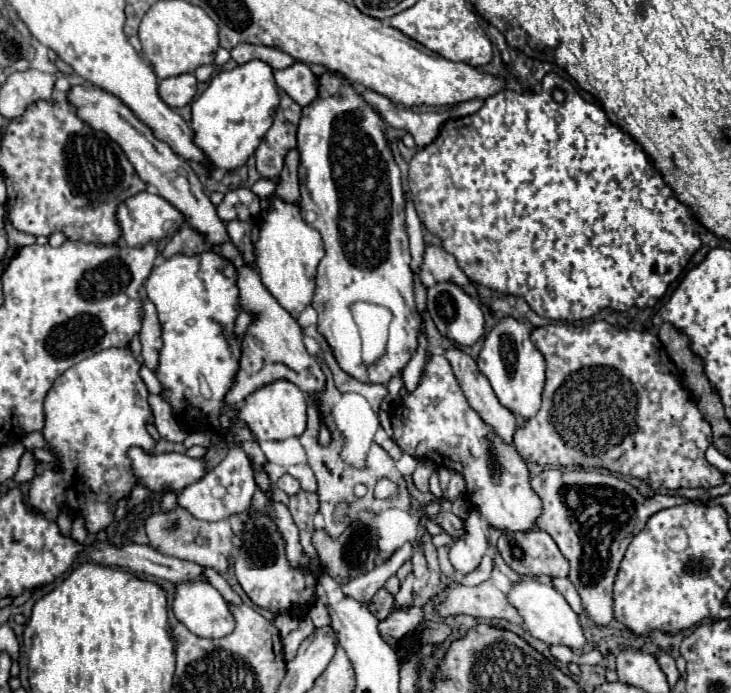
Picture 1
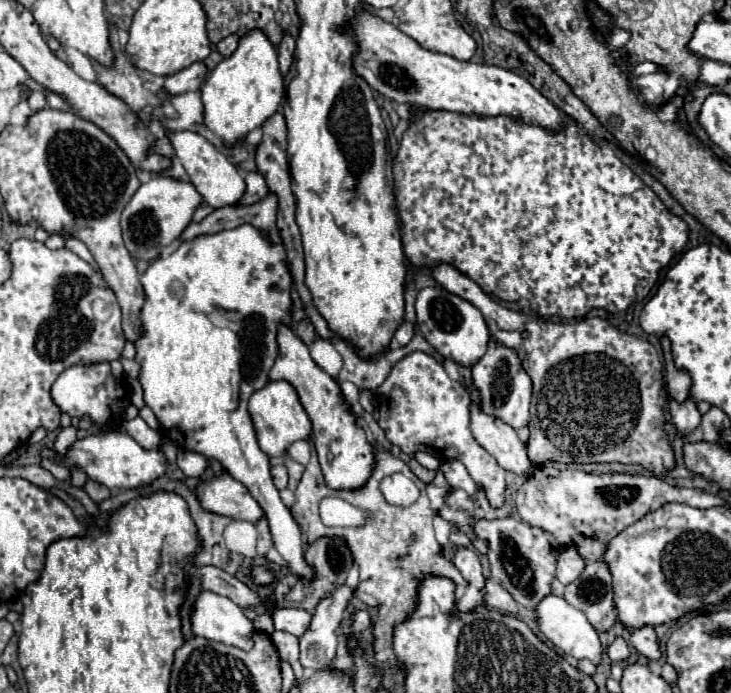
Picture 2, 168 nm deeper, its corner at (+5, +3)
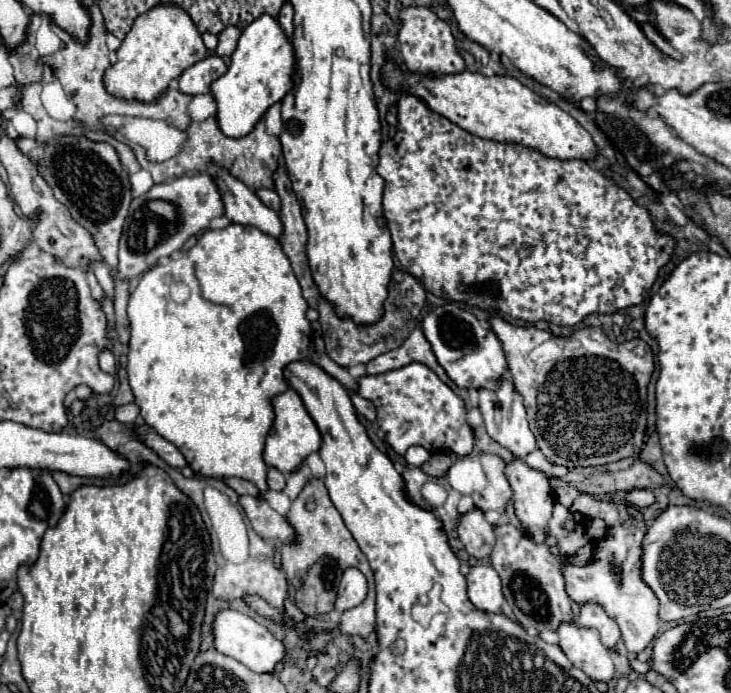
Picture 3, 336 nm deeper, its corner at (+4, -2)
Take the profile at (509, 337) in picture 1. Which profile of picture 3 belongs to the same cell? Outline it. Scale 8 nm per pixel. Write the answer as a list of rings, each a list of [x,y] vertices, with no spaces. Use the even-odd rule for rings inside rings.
[[[504,379],[496,391],[480,389],[480,411],[482,411],[484,423],[486,423],[488,435],[496,443],[500,443],[504,449],[508,449],[514,457],[524,459],[528,453],[532,453],[536,449],[536,439],[528,427],[526,409],[522,405],[522,395],[516,393],[512,379]]]

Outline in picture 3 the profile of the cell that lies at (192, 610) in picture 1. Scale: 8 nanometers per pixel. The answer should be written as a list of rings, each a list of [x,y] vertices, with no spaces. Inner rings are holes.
[[[224,609],[216,615],[214,619],[214,647],[228,655],[234,657],[236,661],[244,663],[248,669],[256,671],[256,673],[272,673],[274,667],[284,659],[286,655],[286,647],[280,639],[276,639],[266,627],[262,627],[260,623],[256,623],[252,617],[232,611],[232,609]]]

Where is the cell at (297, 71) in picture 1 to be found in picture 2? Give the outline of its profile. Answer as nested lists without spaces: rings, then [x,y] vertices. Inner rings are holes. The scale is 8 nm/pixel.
[[[285,36],[281,46],[279,46],[279,68],[281,68],[281,74],[287,76],[291,64],[293,64],[293,52],[295,52],[295,38],[293,36]]]

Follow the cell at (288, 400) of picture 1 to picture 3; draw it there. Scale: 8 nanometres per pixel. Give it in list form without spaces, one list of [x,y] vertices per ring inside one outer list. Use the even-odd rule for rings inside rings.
[[[288,389],[288,391],[276,395],[272,399],[272,405],[274,405],[276,419],[274,419],[274,425],[266,437],[264,461],[268,467],[274,467],[286,475],[286,473],[296,471],[296,467],[300,467],[310,453],[316,453],[320,449],[322,435],[320,435],[316,423],[312,421],[310,413],[306,411],[300,395],[294,389]]]

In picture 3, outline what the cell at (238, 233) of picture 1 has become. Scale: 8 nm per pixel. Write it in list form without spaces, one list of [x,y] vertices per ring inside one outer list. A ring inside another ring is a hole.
[[[230,223],[224,229],[208,229],[188,253],[148,269],[128,301],[132,339],[126,371],[142,421],[174,443],[194,473],[214,479],[240,477],[254,481],[260,493],[264,493],[268,489],[268,467],[262,451],[274,423],[272,397],[290,389],[284,377],[286,365],[308,359],[312,329],[306,311],[308,303],[302,297],[280,241],[250,225]],[[210,281],[226,281],[222,283],[224,299],[214,297],[216,287],[210,287]],[[236,303],[242,303],[242,319],[250,319],[252,315],[252,327],[236,327],[236,315],[240,315],[234,307]],[[180,327],[194,329],[194,339],[180,335]]]

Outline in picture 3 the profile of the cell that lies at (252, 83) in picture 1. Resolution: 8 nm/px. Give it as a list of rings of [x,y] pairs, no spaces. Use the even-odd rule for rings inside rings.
[[[260,15],[254,19],[238,41],[236,51],[230,57],[228,71],[212,83],[212,93],[218,103],[218,125],[228,137],[248,135],[260,117],[292,87],[296,73],[296,55],[290,39],[282,31],[280,23],[272,15]]]

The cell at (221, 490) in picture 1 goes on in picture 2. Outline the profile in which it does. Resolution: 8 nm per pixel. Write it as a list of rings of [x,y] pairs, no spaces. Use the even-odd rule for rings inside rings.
[[[227,472],[213,476],[211,480],[201,480],[195,486],[195,494],[199,494],[203,510],[211,510],[213,514],[247,522],[257,522],[259,518],[263,518],[263,510],[249,494],[249,490]]]

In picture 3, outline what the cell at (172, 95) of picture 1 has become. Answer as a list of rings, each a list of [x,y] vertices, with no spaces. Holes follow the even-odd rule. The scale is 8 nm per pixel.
[[[210,55],[202,61],[198,61],[196,65],[188,67],[180,79],[180,91],[186,95],[200,95],[200,93],[208,93],[212,81],[216,81],[220,75],[224,75],[224,71],[228,69],[226,61],[218,55]]]

